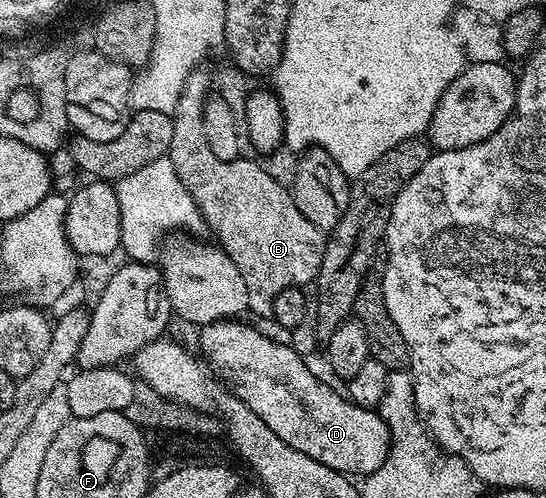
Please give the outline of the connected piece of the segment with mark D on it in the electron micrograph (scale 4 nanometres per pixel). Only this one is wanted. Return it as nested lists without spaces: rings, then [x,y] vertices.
[[[239,318],[218,320],[198,329],[198,351],[208,369],[227,385],[238,400],[249,406],[249,410],[253,410],[253,414],[257,414],[257,418],[261,418],[261,422],[265,422],[265,426],[269,426],[269,430],[273,430],[285,446],[293,446],[293,450],[301,450],[301,454],[317,458],[321,466],[329,466],[329,470],[342,472],[348,478],[362,478],[376,472],[392,446],[389,426],[380,418],[378,411],[362,408],[360,404],[348,400],[342,391],[334,392],[311,373],[308,361],[297,355],[290,343],[270,340],[243,322]]]

